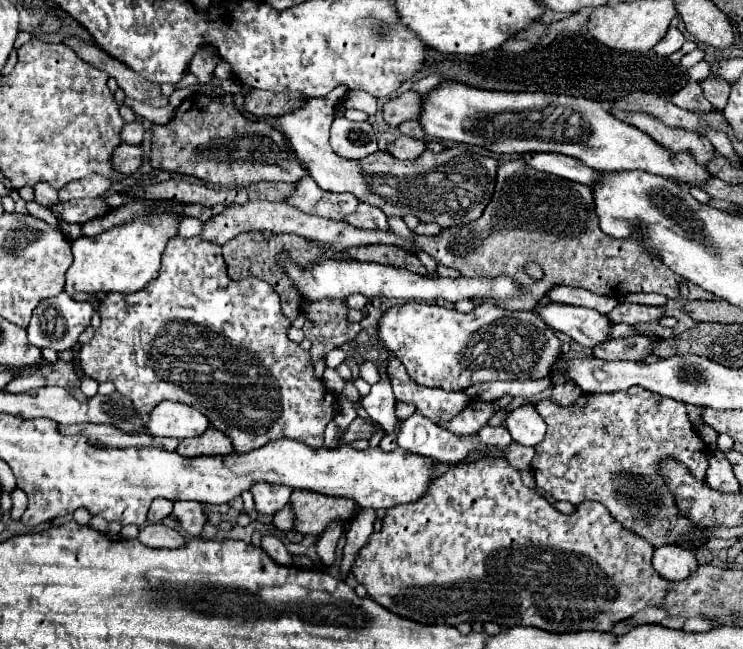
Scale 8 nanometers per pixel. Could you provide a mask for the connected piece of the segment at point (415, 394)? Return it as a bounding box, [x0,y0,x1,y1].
[388,355,472,423]

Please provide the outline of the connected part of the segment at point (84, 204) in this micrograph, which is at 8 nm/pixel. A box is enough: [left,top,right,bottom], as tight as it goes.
[46,199,110,223]

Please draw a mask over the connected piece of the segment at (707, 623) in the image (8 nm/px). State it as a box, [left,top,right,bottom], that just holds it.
[684,617,720,633]

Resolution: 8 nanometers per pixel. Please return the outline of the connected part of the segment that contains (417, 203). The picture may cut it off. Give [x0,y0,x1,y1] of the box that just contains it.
[276,87,498,227]

